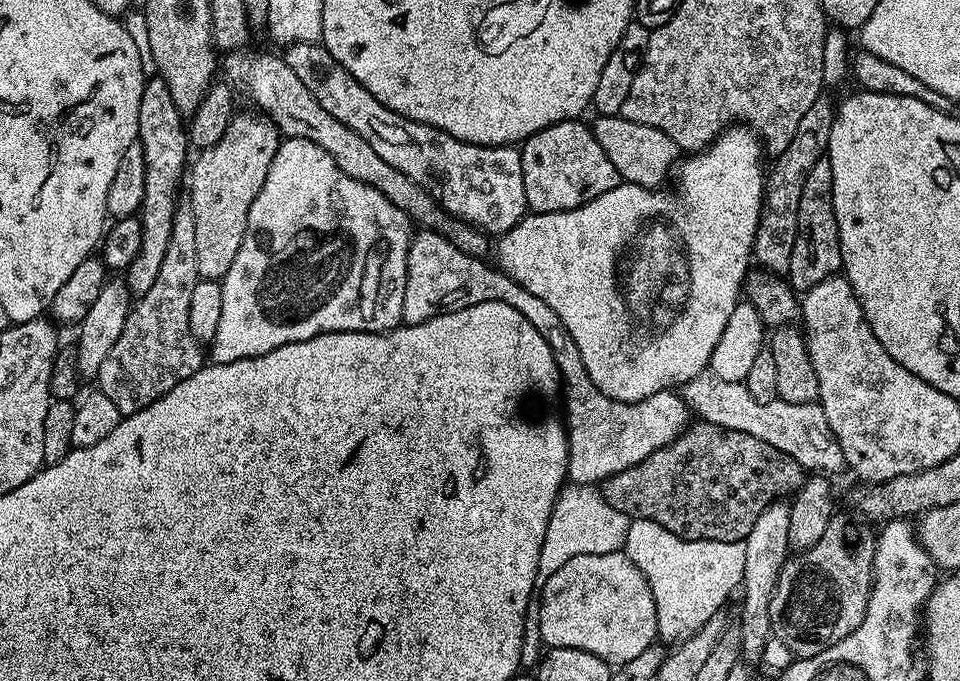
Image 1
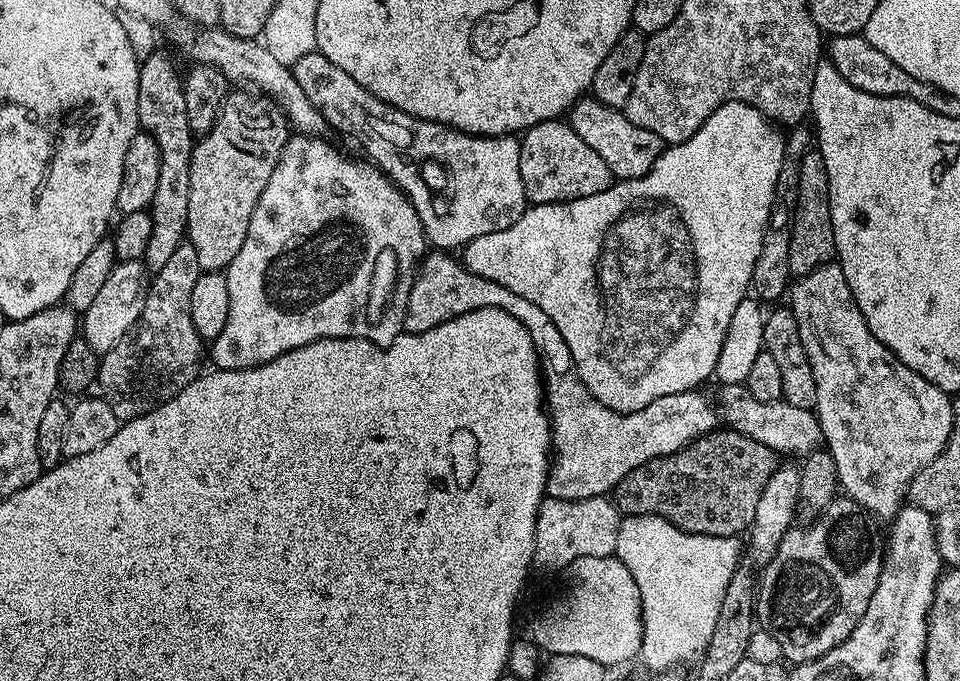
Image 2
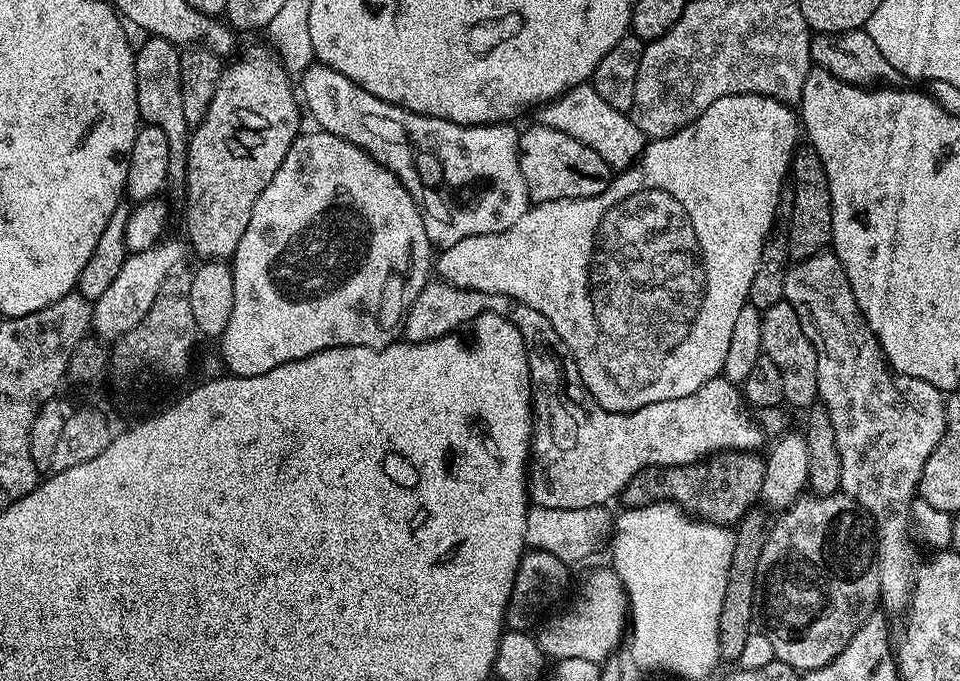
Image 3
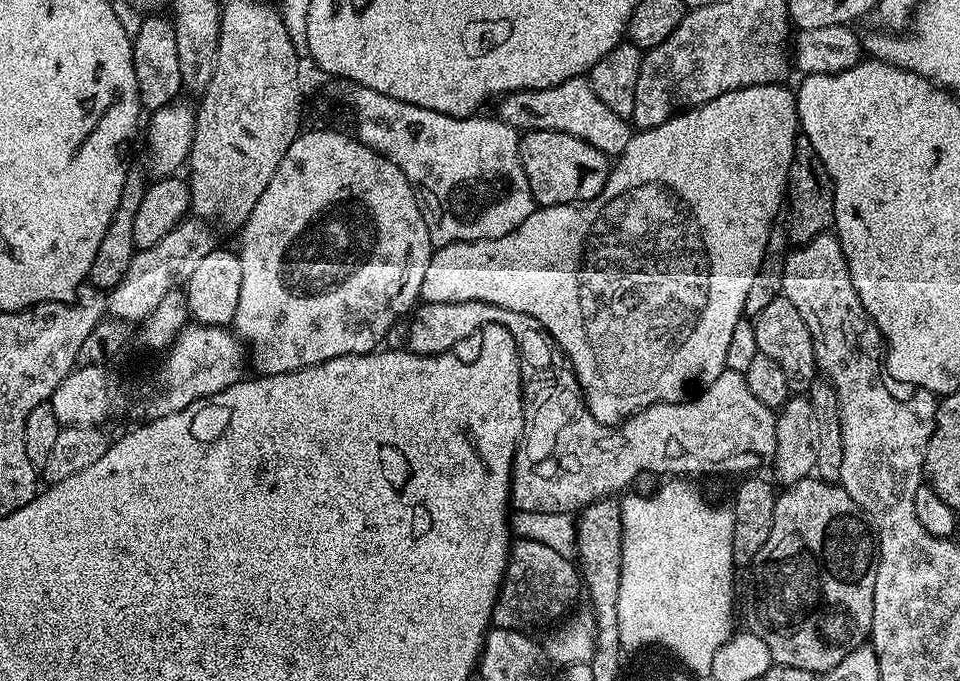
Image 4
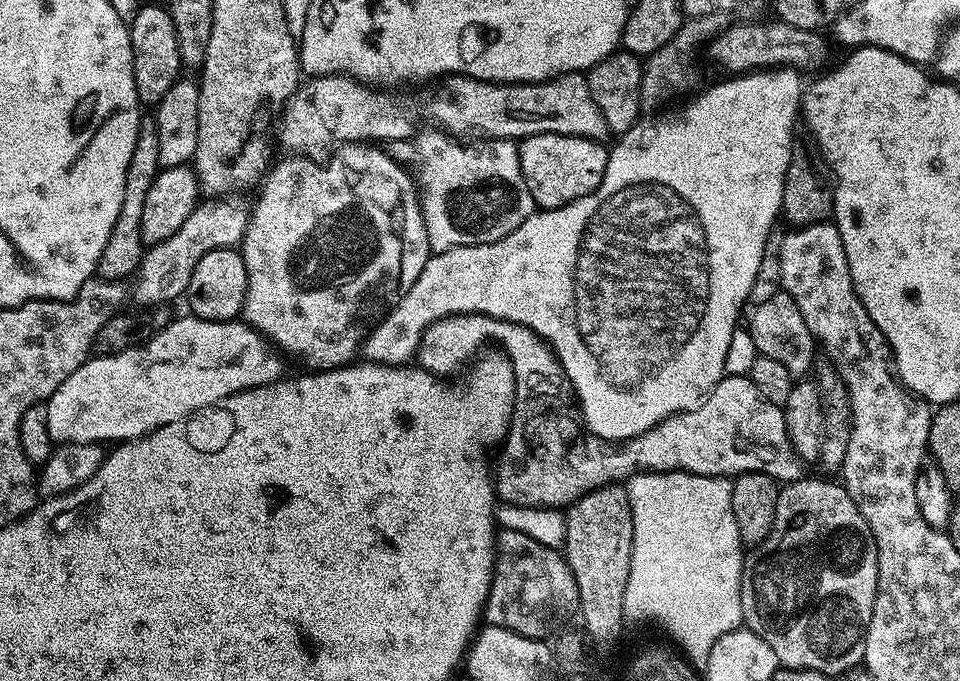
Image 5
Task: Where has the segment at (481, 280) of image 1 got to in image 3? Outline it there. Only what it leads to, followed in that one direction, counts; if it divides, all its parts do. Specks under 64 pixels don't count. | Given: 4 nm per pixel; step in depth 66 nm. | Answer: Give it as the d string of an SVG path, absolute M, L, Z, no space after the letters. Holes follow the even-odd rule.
M436 278L424 285L424 288L414 298L414 302L408 307L408 313L404 315L402 325L402 336L407 343L421 344L427 340L437 340L443 336L451 336L465 324L471 325L484 312L497 312L499 316L506 316L513 326L520 331L524 344L528 347L528 376L532 380L532 410L534 413L534 423L532 425L532 446L530 449L530 475L528 478L528 494L531 503L535 506L546 506L547 508L561 508L562 510L582 510L583 508L598 508L607 505L607 500L612 500L621 495L626 485L630 482L630 478L634 478L634 474L638 474L644 468L672 468L676 464L693 464L696 460L703 460L717 452L756 452L765 447L764 439L766 433L755 419L752 420L744 413L745 405L742 403L742 392L737 385L732 384L726 379L717 378L706 382L698 390L694 390L694 394L686 394L686 398L678 398L670 402L654 402L650 406L642 406L636 412L607 412L602 406L598 406L598 402L586 390L586 386L582 382L582 378L576 369L576 363L572 361L572 357L568 355L568 349L564 347L563 342L558 338L558 334L554 330L554 326L550 326L550 322L546 318L546 314L538 314L538 310L534 310L534 306L526 306L525 304L514 303L510 297L498 294L489 294L488 292L479 292L473 288L459 288L453 284L446 284L443 280Z

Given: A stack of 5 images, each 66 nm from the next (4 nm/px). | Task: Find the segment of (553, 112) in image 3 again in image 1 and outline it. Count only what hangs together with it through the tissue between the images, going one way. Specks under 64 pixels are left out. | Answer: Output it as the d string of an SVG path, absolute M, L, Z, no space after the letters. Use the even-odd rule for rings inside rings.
M623 116L595 117L596 124L591 125L593 134L598 138L602 150L606 150L606 158L618 170L621 181L625 184L637 184L643 188L659 189L664 175L676 164L676 159L682 156L682 149L662 130L654 126L646 126L638 122L625 120Z

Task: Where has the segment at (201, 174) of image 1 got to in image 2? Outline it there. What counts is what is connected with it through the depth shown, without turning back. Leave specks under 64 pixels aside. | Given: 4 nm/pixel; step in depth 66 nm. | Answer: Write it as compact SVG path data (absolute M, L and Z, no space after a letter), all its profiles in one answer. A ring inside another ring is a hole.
M232 90L225 96L212 129L193 143L186 240L198 253L201 270L227 269L234 254L242 250L254 206L258 206L288 139L290 125L276 101L248 90Z

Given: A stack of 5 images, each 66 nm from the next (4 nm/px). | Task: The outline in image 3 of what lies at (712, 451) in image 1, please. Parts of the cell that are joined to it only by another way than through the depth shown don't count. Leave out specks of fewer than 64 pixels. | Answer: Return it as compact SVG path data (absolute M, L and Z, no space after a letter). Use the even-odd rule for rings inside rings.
M717 452L693 464L676 464L672 468L644 468L625 486L624 508L641 508L647 504L671 502L689 516L708 524L735 526L754 503L760 500L764 456L756 452Z

